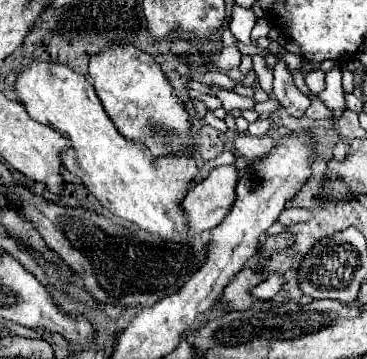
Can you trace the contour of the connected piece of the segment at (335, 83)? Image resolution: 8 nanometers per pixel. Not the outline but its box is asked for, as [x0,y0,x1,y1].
[318,68,346,110]

